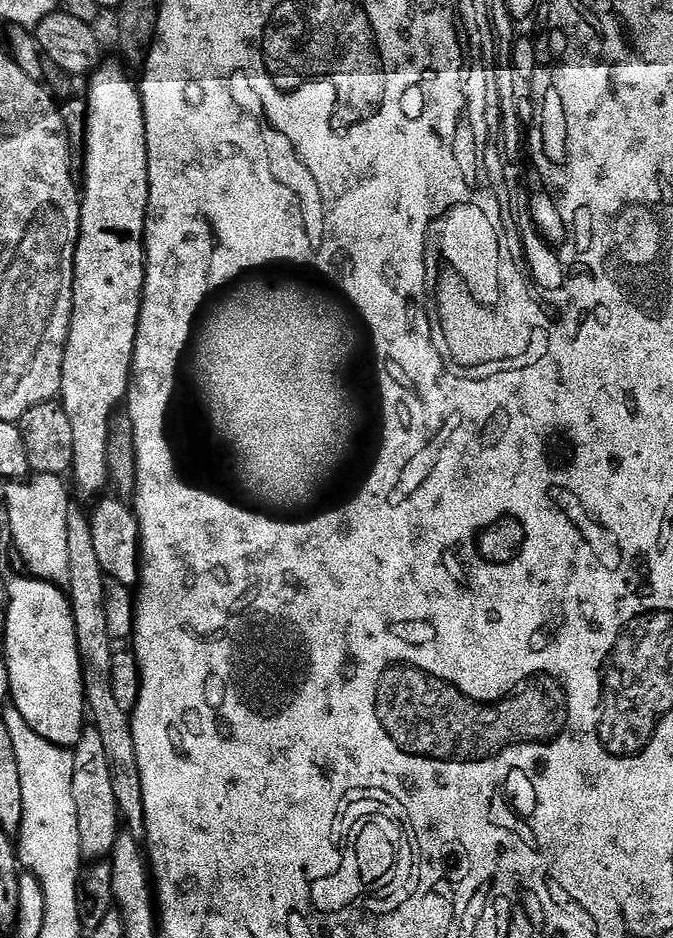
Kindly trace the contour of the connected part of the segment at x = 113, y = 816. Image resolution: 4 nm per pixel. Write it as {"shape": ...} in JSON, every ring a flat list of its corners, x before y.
{"shape":[[93,726,85,727,72,749,74,758,74,806,78,810,78,834,80,855,88,862,98,862,109,857,113,844,122,833,122,819,118,801,114,798,113,782,110,779,109,763,101,735]]}

